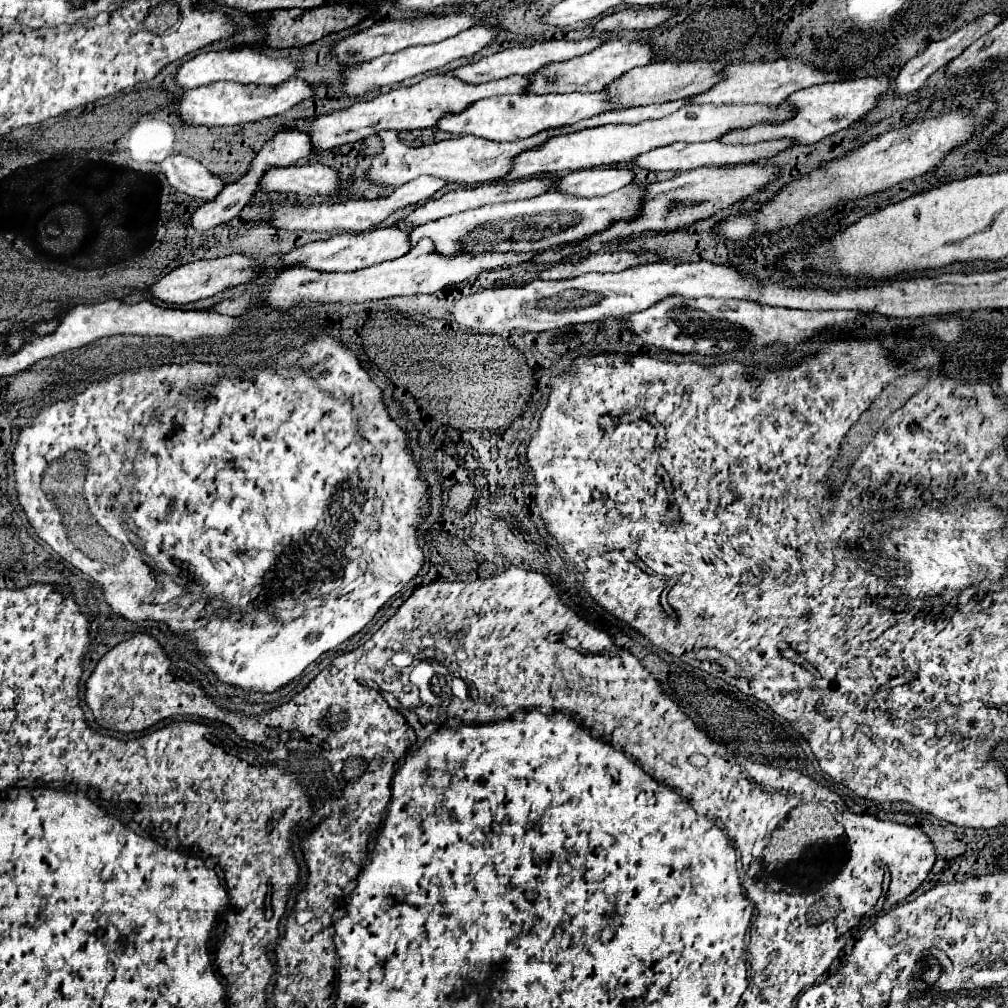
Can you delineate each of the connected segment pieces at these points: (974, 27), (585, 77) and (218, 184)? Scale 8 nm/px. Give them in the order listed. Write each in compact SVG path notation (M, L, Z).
M990 13L990 15L984 15L984 17L976 19L974 23L964 25L952 37L948 37L944 41L938 41L938 43L930 43L924 53L916 55L914 59L906 61L900 67L900 73L898 73L896 81L894 81L894 97L914 93L918 87L922 87L922 83L934 71L938 71L948 61L958 57L972 41L986 35L996 23L1000 23L1000 15Z
M608 41L596 47L596 51L590 51L588 55L580 55L580 59L570 59L568 63L552 63L548 67L542 67L538 73L526 75L532 79L530 93L526 95L546 95L546 93L594 93L602 91L604 85L608 85L612 79L622 75L624 71L630 71L634 67L648 65L650 61L658 61L660 55L652 57L652 51L644 43L630 43L630 41Z
M168 155L162 161L162 173L174 189L202 201L214 199L224 187L222 179L212 175L196 159L184 155Z

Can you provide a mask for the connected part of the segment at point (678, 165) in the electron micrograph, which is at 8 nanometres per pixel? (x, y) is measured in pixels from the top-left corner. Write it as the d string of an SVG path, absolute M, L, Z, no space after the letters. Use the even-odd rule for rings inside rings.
M716 141L708 143L672 143L660 149L646 151L644 155L638 155L630 161L632 169L644 169L644 171L690 171L692 167L700 165L736 165L736 163L750 163L754 159L764 159L768 155L776 155L782 149L790 147L790 141L770 141L770 143L756 143L756 145L722 145Z

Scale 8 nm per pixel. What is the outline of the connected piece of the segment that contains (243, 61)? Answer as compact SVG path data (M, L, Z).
M220 51L220 53L200 53L186 63L182 63L174 75L174 83L180 89L196 89L216 81L236 81L236 83L256 83L256 85L278 85L296 73L296 65L288 59L272 59L262 51Z

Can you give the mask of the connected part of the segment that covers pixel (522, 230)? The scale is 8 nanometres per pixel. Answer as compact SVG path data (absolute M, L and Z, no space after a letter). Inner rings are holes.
M634 181L604 197L578 199L560 193L544 193L524 201L484 205L472 211L448 215L432 223L424 223L410 231L410 247L414 247L422 237L432 239L436 251L442 255L456 255L456 251L538 251L554 247L560 243L582 239L590 233L606 229L618 219L632 219L638 215L640 187L648 183Z

